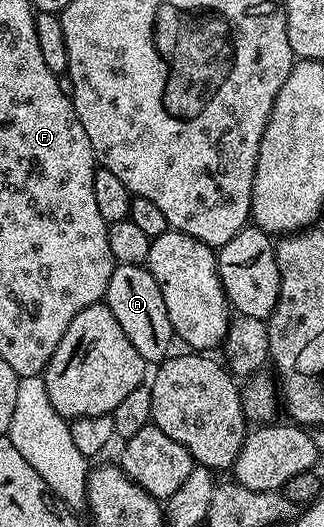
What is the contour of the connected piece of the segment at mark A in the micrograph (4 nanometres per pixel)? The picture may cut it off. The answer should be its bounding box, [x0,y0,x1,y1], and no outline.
[103,265,174,363]

